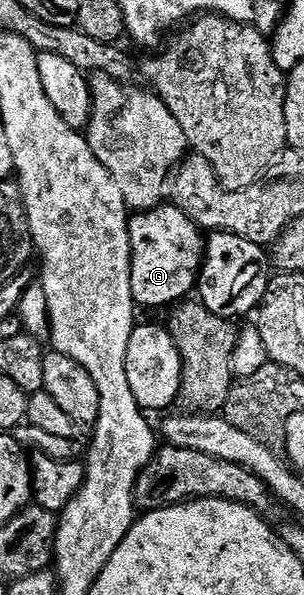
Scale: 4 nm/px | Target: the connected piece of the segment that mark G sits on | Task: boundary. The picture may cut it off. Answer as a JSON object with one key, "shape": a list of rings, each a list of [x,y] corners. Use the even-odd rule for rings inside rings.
{"shape":[[[166,202],[130,216],[130,281],[132,298],[139,309],[177,305],[195,291],[202,270],[204,232],[184,214]]]}

